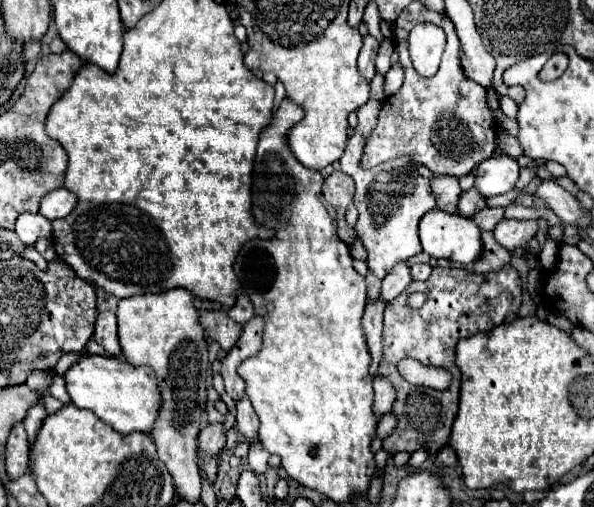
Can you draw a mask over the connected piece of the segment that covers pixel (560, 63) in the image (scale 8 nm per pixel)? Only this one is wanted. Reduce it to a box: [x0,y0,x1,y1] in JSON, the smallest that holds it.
[539,52,569,81]

